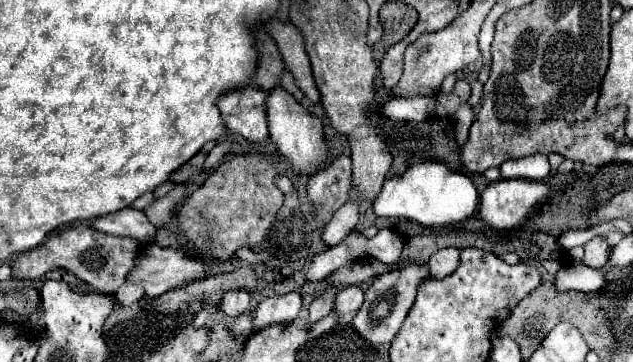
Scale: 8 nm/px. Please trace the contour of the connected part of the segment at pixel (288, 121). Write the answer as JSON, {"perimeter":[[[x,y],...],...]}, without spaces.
{"perimeter":[[[274,87],[268,93],[266,99],[266,117],[268,117],[268,129],[270,137],[280,149],[280,153],[296,167],[298,173],[314,173],[320,163],[324,163],[328,147],[324,143],[322,133],[322,121],[314,115],[310,115],[286,89]]]}

